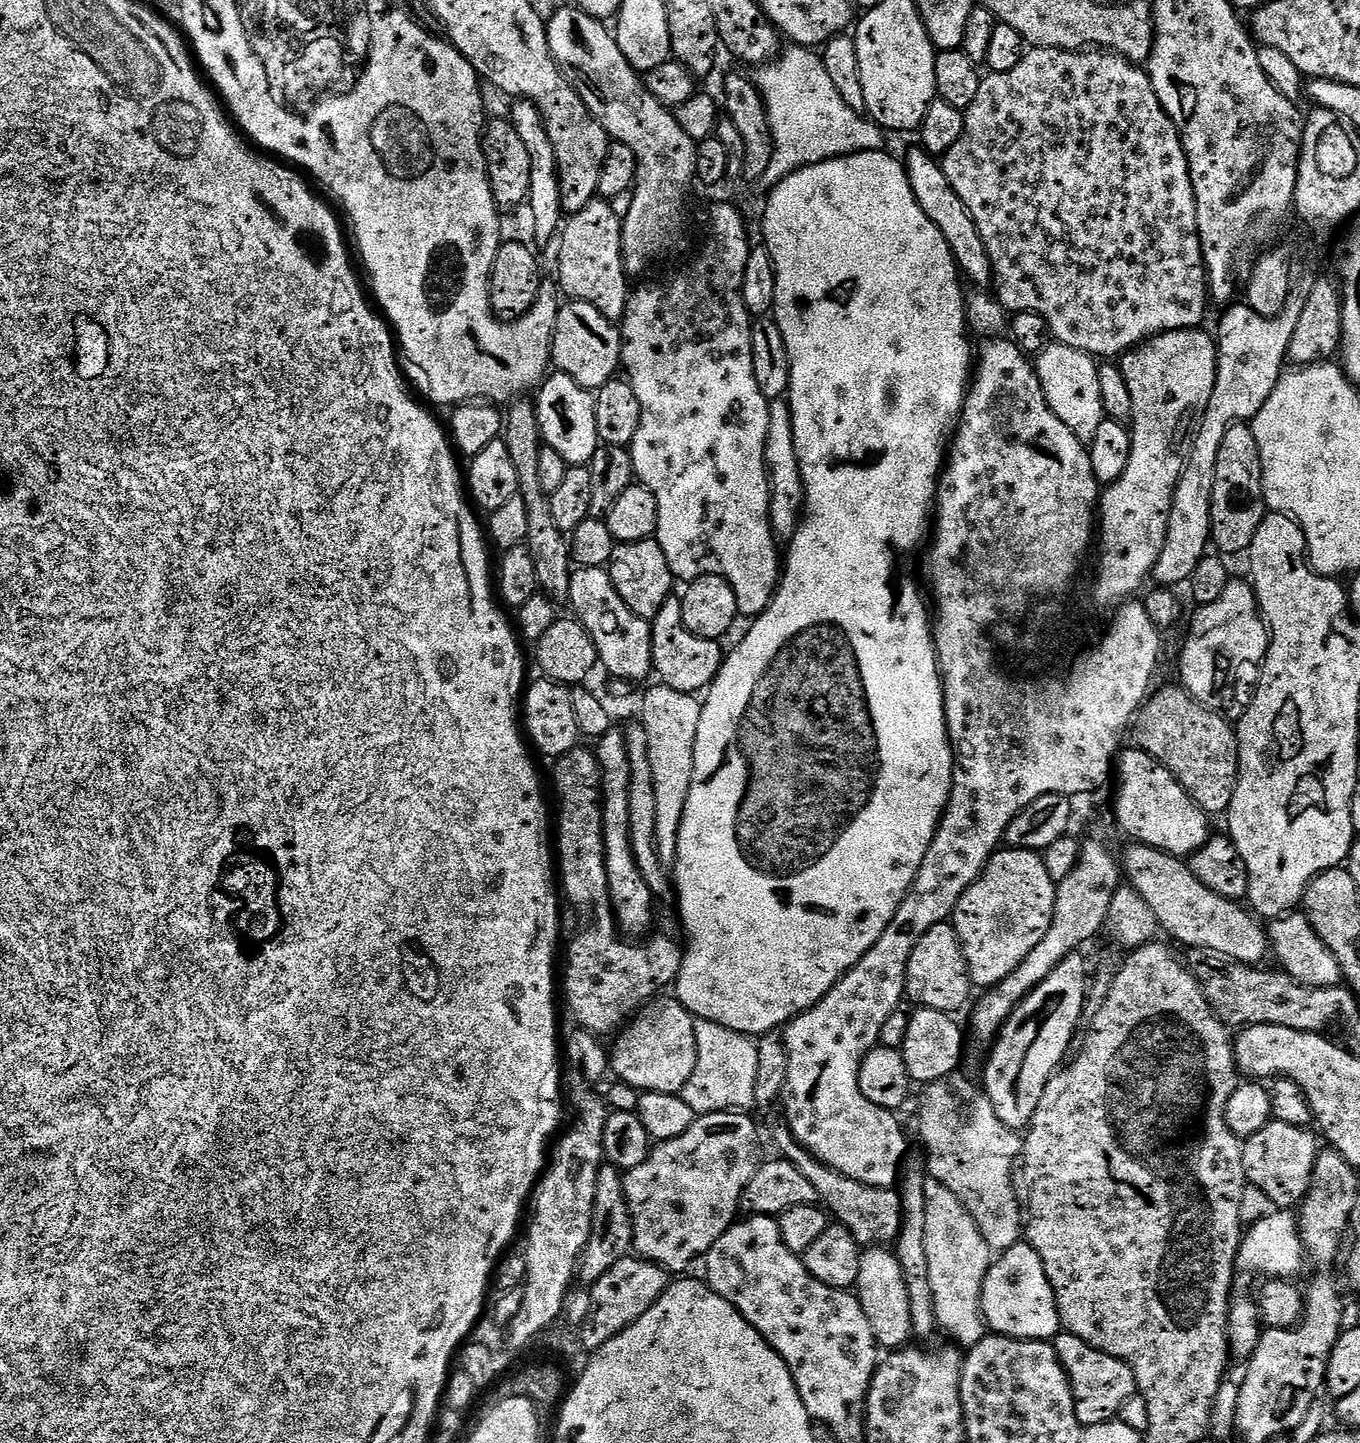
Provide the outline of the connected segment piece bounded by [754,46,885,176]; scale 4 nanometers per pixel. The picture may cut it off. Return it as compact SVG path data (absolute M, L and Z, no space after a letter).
M788 46L790 48L786 49L784 52L781 51L779 55L775 58L769 59L767 62L761 63L760 68L754 75L754 87L762 97L762 103L764 106L764 111L768 117L768 131L772 133L772 147L774 149L772 153L771 163L776 164L776 174L777 175L787 175L789 172L795 171L799 167L803 167L805 164L813 161L815 158L826 158L830 155L837 155L841 153L844 149L852 150L880 150L885 147L884 136L885 133L882 131L879 124L873 122L871 119L865 118L857 109L851 108L847 102L842 98L842 94L838 94L838 86L834 86L834 82L830 79L830 74L826 74L826 66L824 65L823 59L819 55L816 56L811 47L808 46Z

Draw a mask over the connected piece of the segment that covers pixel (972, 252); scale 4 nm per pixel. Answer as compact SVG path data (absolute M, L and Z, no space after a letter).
M923 146L915 147L902 156L902 163L904 172L908 175L910 190L914 190L914 198L918 206L922 206L922 210L938 226L938 230L942 230L942 236L952 248L956 267L960 269L963 277L974 283L974 286L991 285L990 254L986 254L986 244L982 242L978 226L974 226L974 218L970 218L970 210L966 210L962 198L954 194L954 186L950 186L950 178L946 178L943 163L933 153L926 151Z

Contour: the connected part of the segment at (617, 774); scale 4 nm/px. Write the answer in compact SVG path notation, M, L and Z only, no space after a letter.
M619 727L609 728L594 744L596 760L600 764L598 787L604 813L604 861L608 894L612 903L612 915L625 933L642 932L652 924L652 904L654 897L650 886L642 879L642 870L634 862L634 850L630 850L630 800L628 798L628 754L624 750L626 739Z

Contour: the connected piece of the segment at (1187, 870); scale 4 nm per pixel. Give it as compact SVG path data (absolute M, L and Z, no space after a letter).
M1139 842L1129 843L1129 848L1122 852L1122 872L1127 883L1146 898L1146 904L1154 914L1157 925L1161 929L1165 928L1176 940L1188 942L1189 947L1209 948L1218 950L1220 954L1226 954L1235 960L1241 960L1244 964L1259 965L1260 960L1270 952L1270 942L1267 938L1265 925L1259 924L1247 907L1241 906L1237 901L1227 900L1224 896L1214 894L1193 874L1191 867L1181 857L1171 856L1168 852L1160 852L1157 848L1150 848L1146 844Z

